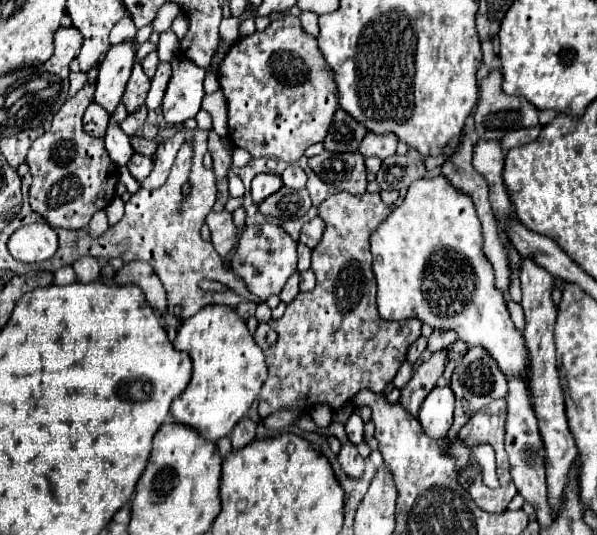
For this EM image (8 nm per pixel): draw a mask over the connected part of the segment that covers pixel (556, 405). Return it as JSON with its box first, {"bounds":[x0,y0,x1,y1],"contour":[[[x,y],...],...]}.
{"bounds":[520,259,578,519],"contour":[[[522,259],[522,271],[520,271],[520,283],[522,283],[522,309],[526,327],[522,331],[524,345],[528,351],[528,389],[530,389],[530,403],[538,419],[538,429],[544,443],[544,459],[548,467],[548,495],[550,505],[554,511],[554,519],[558,517],[558,507],[562,507],[562,485],[566,487],[566,475],[570,473],[572,465],[576,463],[578,451],[574,437],[566,423],[566,407],[564,407],[564,395],[560,387],[560,377],[556,369],[556,347],[554,347],[554,323],[556,323],[556,307],[550,299],[554,279],[548,275],[546,269],[536,265],[532,259]]]}

